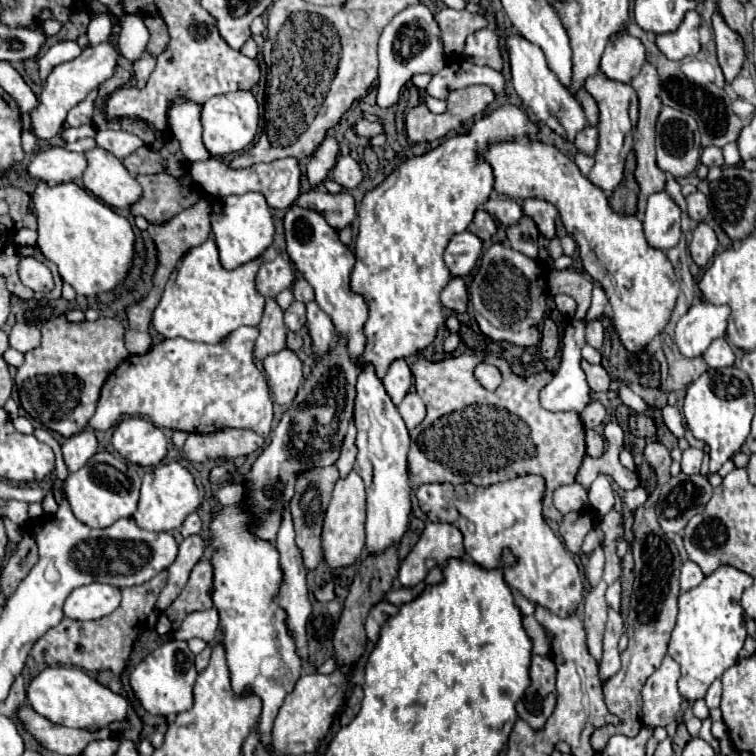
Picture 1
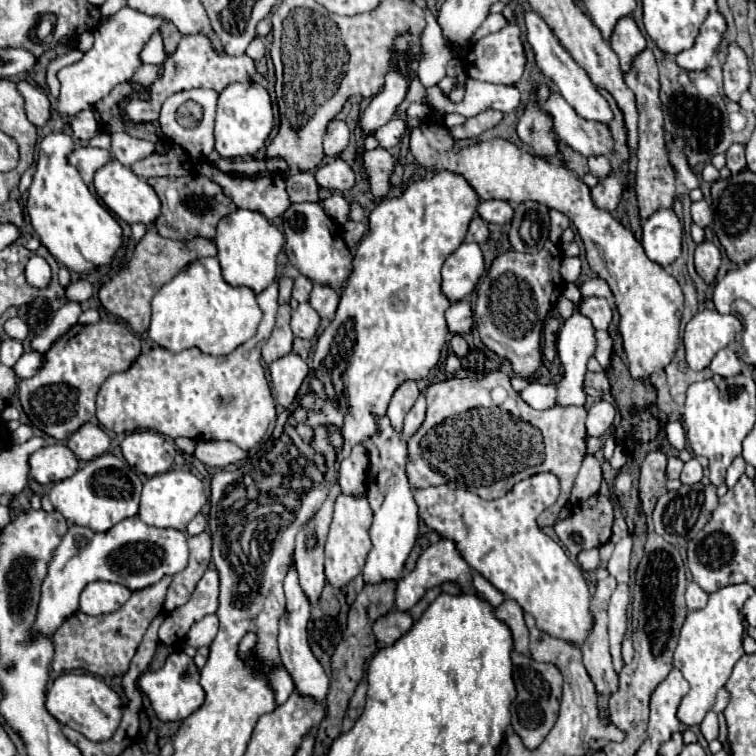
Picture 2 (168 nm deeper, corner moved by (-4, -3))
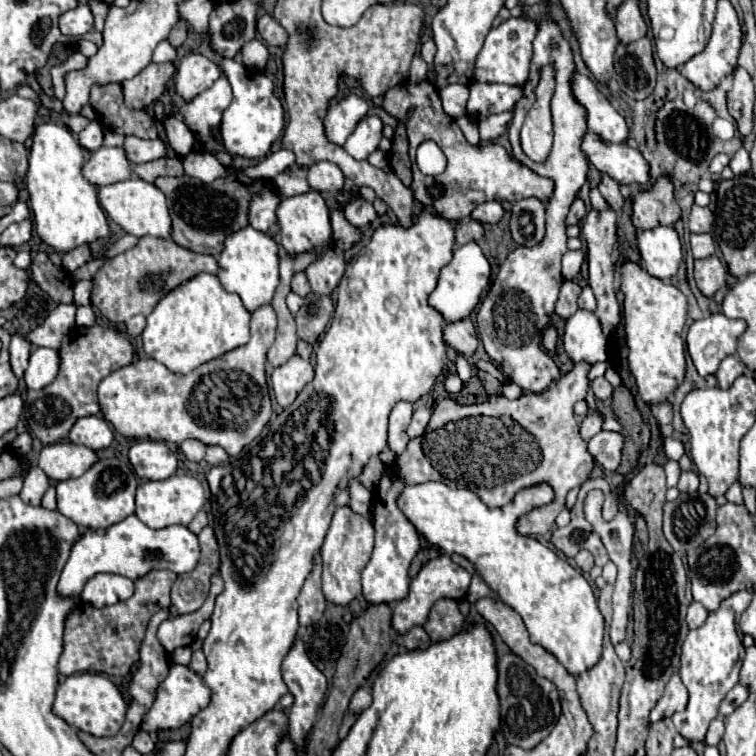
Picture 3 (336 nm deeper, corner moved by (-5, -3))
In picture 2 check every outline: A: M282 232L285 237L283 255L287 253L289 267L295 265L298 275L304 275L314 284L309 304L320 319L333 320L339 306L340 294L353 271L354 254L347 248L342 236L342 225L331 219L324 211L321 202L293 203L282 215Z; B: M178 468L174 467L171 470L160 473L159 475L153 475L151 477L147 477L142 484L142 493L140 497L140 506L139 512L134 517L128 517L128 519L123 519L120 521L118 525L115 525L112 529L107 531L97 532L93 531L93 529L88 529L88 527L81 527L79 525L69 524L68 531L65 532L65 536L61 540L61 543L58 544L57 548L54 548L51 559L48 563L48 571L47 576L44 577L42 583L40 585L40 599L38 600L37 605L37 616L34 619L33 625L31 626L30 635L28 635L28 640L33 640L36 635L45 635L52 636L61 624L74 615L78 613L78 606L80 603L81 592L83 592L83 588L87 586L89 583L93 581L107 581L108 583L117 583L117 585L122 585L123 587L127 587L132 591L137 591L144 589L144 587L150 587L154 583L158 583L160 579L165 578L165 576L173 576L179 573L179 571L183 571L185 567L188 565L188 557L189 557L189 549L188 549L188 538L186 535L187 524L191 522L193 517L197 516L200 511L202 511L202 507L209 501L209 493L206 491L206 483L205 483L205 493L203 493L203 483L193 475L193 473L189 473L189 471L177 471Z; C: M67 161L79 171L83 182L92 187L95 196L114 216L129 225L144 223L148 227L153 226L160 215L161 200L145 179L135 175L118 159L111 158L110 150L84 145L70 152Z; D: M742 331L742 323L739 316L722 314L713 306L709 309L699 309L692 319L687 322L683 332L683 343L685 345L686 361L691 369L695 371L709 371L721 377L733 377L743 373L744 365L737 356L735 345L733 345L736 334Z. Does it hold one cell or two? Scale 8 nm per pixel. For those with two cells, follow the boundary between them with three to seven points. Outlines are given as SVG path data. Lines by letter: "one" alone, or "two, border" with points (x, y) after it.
A: two, border (313, 283), (316, 282), (322, 286), (330, 286), (339, 294)
B: two, border (135, 516), (138, 516), (151, 526), (176, 528), (184, 533)
C: two, border (111, 158), (94, 173), (92, 186)
D: two, border (732, 345), (721, 348), (712, 357), (707, 365), (707, 370)

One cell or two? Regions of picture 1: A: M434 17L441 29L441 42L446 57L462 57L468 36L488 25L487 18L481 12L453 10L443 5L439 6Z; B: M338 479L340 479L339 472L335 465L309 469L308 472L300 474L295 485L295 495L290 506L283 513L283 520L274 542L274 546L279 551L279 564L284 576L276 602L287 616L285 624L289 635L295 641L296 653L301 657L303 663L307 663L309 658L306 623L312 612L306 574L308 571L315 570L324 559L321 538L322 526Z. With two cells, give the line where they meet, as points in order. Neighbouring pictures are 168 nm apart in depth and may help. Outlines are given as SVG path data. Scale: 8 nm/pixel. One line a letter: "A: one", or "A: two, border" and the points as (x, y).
A: one
B: two, border (288, 508), (293, 526), (294, 543), (300, 552), (302, 564), (307, 571)

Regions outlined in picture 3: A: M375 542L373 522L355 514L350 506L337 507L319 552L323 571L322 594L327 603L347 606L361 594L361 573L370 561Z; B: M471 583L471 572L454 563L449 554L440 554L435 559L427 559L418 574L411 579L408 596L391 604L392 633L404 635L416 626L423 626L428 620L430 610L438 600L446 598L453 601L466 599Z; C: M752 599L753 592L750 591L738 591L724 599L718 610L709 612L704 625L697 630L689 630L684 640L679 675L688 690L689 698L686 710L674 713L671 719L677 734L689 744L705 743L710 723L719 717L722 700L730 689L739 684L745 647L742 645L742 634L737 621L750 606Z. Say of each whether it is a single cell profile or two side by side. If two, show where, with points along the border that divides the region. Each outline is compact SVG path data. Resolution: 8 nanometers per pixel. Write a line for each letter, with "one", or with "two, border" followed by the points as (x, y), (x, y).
A: one
B: one
C: one

